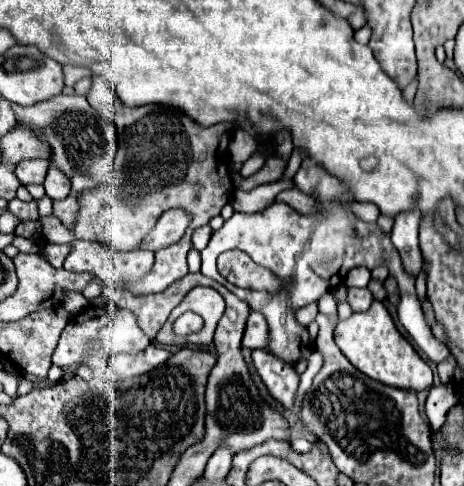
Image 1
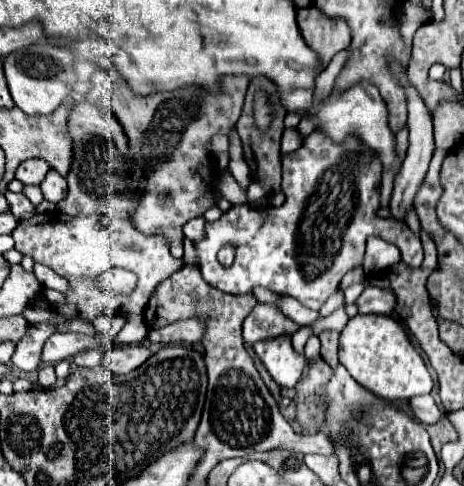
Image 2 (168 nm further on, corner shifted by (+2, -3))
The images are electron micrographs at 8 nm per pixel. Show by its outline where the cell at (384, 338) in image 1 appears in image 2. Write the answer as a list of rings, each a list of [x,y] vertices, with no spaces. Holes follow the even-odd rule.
[[[358,313],[346,323],[340,333],[340,363],[354,381],[386,401],[404,401],[432,391],[432,377],[424,359],[410,343],[408,333],[386,315]]]

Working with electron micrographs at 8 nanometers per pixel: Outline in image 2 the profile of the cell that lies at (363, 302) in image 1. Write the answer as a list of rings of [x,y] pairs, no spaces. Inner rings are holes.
[[[366,287],[362,295],[358,297],[358,309],[360,313],[380,313],[390,315],[396,305],[396,297],[388,289],[380,287]]]

